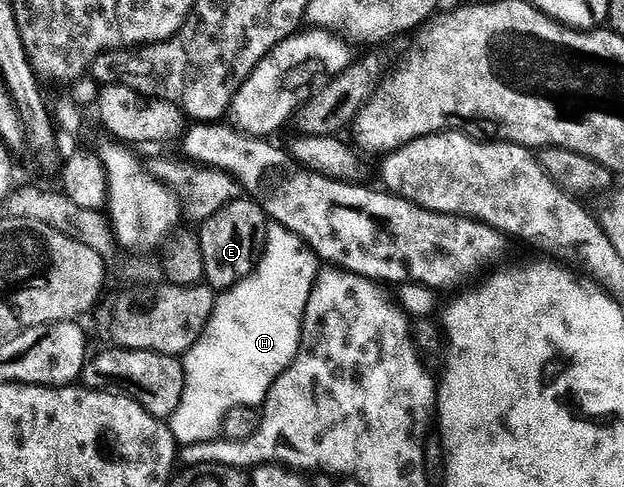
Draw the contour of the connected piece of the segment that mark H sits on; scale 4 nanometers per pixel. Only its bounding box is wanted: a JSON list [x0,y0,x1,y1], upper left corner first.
[170,224,321,447]

